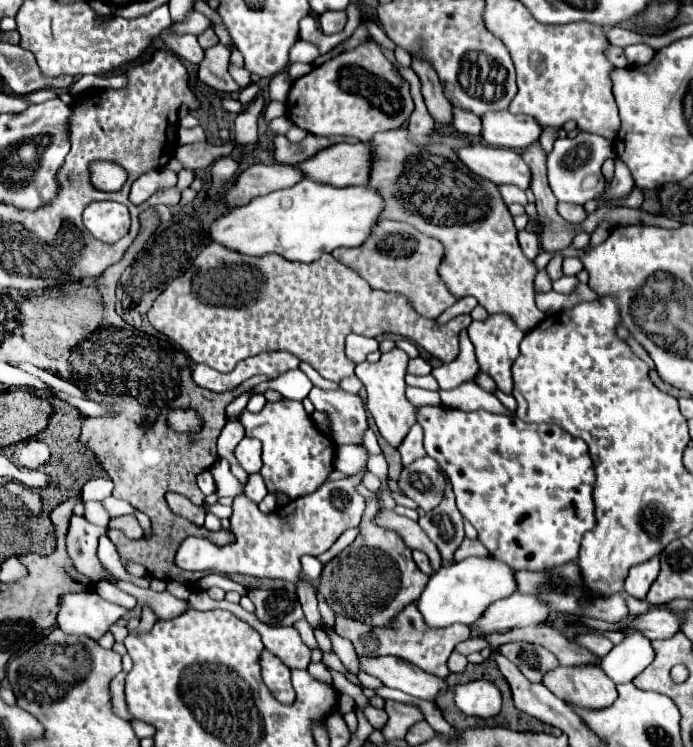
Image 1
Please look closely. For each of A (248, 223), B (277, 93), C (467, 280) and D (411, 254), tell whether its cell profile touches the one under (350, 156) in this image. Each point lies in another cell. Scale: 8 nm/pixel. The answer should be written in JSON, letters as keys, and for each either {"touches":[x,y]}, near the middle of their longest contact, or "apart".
{"A":{"touches":[334,185]},"B":"apart","C":{"touches":[371,161]},"D":"apart"}

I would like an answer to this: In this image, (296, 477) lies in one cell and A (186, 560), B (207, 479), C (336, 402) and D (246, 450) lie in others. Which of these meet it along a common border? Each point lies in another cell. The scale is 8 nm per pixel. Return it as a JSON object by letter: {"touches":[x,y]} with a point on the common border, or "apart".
{"A":{"touches":[307,494]},"B":"apart","C":{"touches":[332,439]},"D":{"touches":[261,449]}}

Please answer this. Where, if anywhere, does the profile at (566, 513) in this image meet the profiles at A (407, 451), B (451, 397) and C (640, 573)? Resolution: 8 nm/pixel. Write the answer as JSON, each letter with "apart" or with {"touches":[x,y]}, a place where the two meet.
{"A":{"touches":[423,437]},"B":{"touches":[474,410]},"C":"apart"}

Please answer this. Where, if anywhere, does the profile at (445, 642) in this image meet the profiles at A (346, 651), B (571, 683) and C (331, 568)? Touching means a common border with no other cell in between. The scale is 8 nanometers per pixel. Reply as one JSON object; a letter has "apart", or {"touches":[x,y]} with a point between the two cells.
{"A":{"touches":[348,640]},"B":"apart","C":{"touches":[372,625]}}

